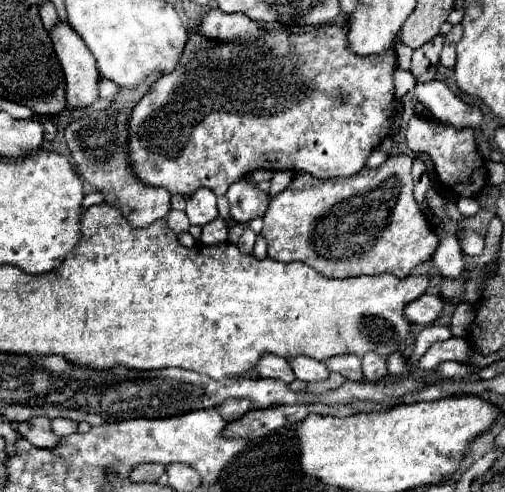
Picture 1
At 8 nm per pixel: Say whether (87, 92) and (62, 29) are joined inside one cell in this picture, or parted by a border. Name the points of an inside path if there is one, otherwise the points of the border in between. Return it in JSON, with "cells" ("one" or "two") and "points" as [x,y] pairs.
{"cells":"one","points":[[85,61]]}

